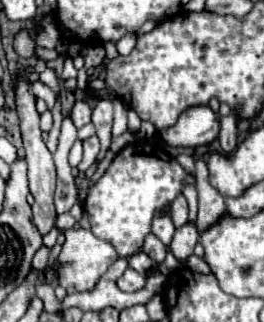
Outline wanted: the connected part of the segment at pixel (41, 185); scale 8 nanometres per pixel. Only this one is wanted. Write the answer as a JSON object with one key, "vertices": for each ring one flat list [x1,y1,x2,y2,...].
{"vertices":[[22,75,16,79,16,103,18,103,18,111,20,111,20,119,22,119,20,127,22,127,22,141,24,141,24,149,26,149,26,161,28,161,28,183,30,183,30,193,34,195,34,205,32,205,34,225,40,231,40,235,46,235,54,227,54,219,56,219,56,209,54,209,56,167,54,167,52,153,48,151,48,147,42,139,40,115,36,111,36,99,30,93,30,83,26,83]]}

